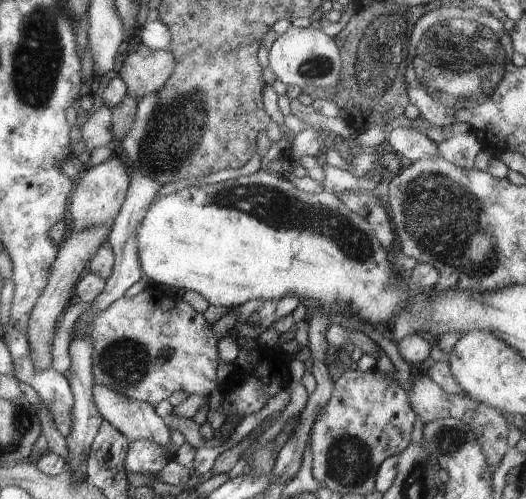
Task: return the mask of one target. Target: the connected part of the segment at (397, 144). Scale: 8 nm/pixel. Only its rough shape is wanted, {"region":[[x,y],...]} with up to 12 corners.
{"region":[[414,129],[387,133],[390,154],[415,163],[441,156],[438,145]]}

